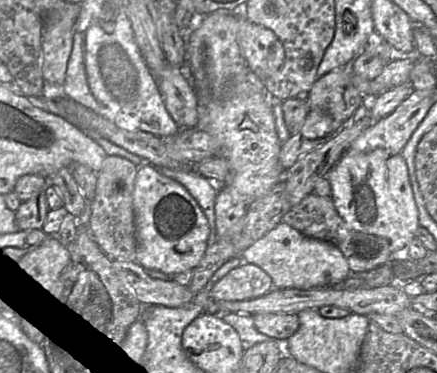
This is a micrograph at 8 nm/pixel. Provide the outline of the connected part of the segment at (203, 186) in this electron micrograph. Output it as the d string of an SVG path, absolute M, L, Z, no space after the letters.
M164 167L157 169L162 175L182 184L196 200L207 217L210 227L207 246L212 245L216 240L215 201L218 192L217 184L197 172L187 172L189 170L174 170Z

